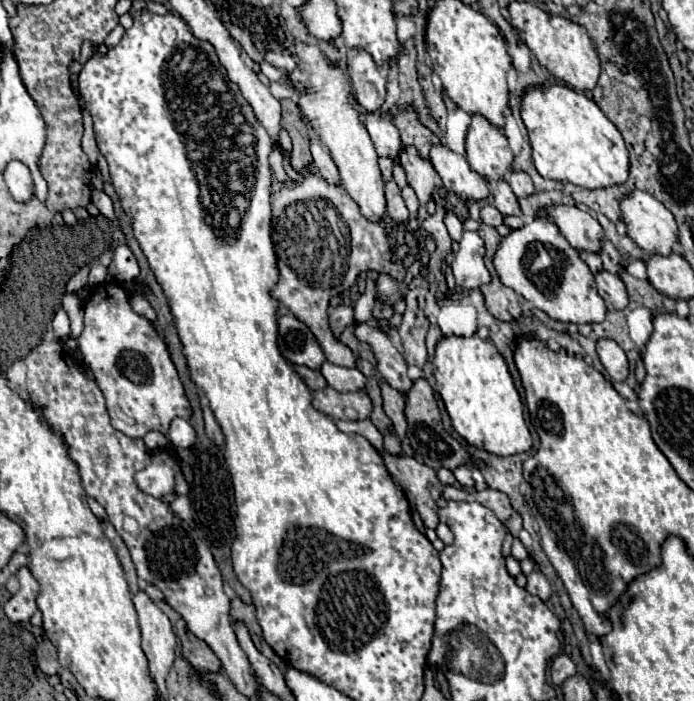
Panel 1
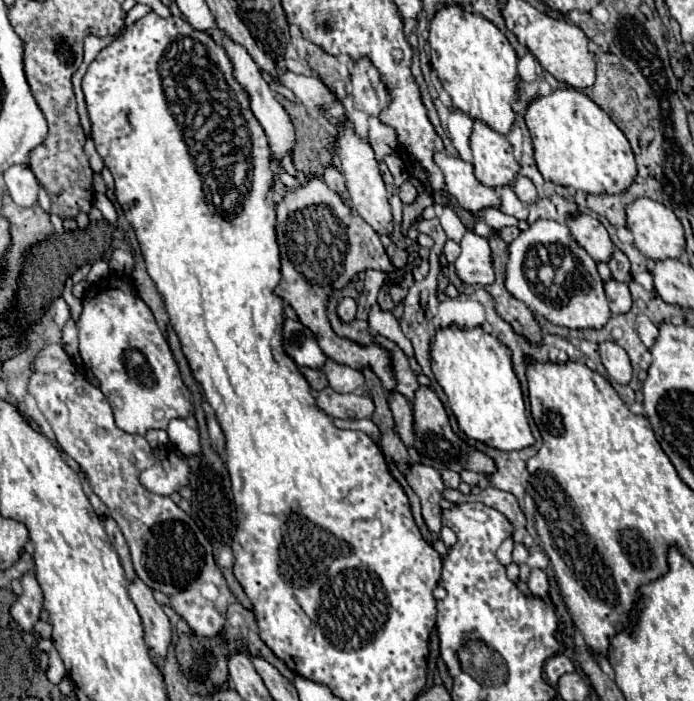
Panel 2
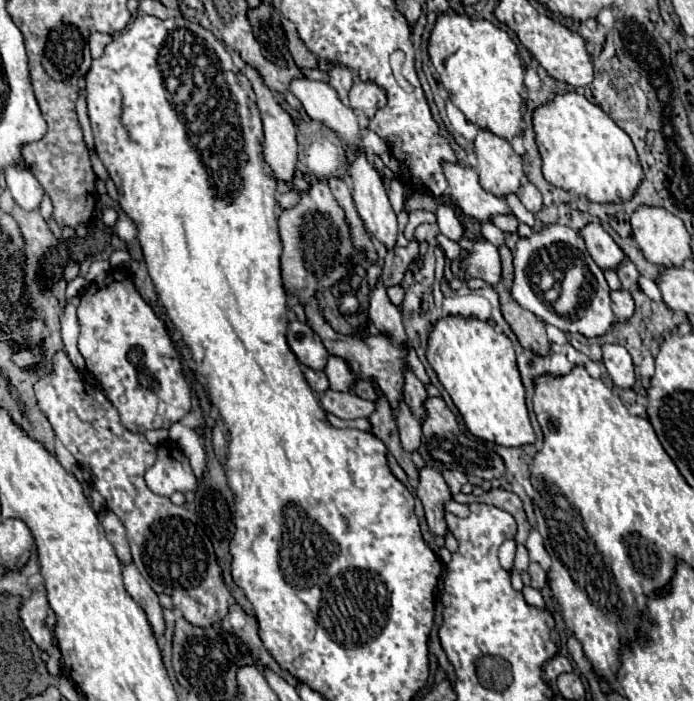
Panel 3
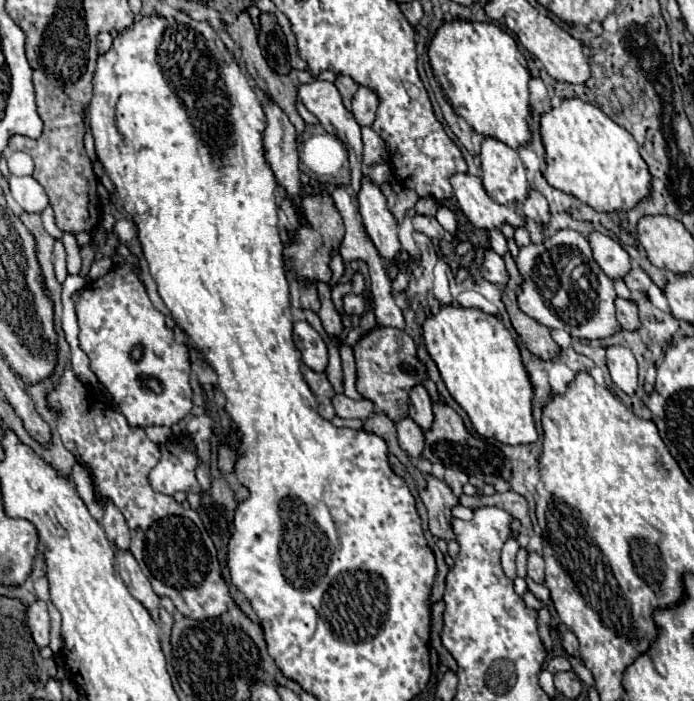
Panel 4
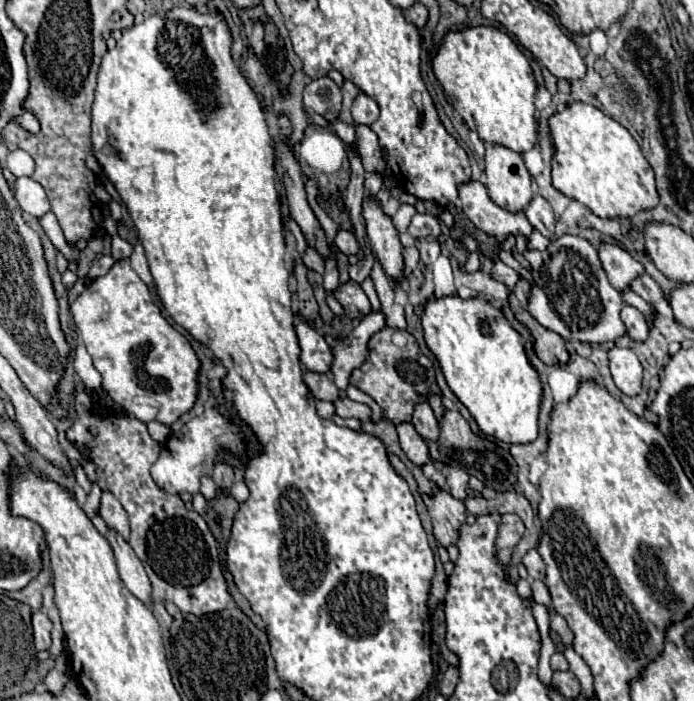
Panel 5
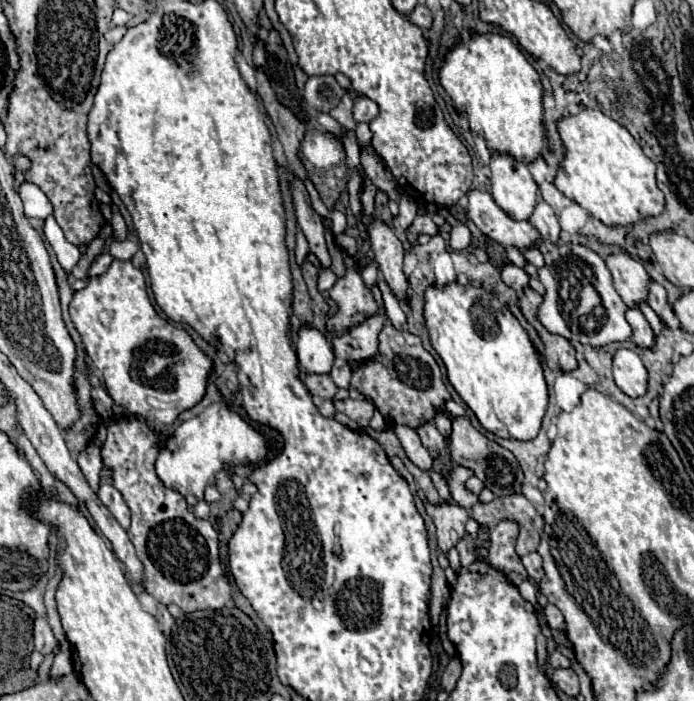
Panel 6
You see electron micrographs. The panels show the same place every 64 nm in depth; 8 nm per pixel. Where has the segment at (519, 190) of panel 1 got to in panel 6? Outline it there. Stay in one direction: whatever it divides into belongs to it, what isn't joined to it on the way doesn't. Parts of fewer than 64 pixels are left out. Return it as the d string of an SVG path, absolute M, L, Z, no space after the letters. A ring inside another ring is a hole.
M538 202L532 218L530 218L530 224L542 234L542 238L550 244L556 244L558 238L560 238L560 224L558 224L558 218L554 214L554 210L546 204L546 202Z

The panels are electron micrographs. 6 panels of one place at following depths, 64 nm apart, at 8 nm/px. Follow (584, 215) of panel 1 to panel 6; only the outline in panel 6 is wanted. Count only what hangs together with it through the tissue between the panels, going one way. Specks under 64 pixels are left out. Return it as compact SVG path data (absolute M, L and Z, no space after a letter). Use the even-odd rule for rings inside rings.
M610 254L606 258L606 266L612 272L614 286L628 308L638 308L640 302L646 302L652 278L640 262L628 254Z

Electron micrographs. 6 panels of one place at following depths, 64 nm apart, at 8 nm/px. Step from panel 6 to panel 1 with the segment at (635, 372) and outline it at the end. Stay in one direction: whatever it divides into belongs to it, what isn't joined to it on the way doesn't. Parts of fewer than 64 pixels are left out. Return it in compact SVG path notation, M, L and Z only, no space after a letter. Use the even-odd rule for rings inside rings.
M608 338L598 340L596 348L598 348L600 362L604 364L610 378L626 380L628 378L628 358L626 358L624 350L614 340L608 340Z

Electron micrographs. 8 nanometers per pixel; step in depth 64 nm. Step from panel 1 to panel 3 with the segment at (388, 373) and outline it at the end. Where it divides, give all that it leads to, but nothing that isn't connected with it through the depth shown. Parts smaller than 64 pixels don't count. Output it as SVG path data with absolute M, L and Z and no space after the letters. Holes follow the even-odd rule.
M406 372L406 386L404 386L404 402L408 404L408 408L412 410L412 414L422 420L426 418L426 398L428 392L424 388L424 384L414 376L414 372Z

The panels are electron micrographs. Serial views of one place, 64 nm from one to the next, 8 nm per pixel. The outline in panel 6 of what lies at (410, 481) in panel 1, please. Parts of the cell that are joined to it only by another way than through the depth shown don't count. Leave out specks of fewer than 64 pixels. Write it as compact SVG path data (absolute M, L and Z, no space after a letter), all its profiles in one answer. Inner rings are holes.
M424 500L426 514L434 520L436 524L436 536L438 536L438 548L448 554L450 548L454 548L466 534L464 526L468 522L468 510L464 510L458 504L440 504L432 506L428 500Z

